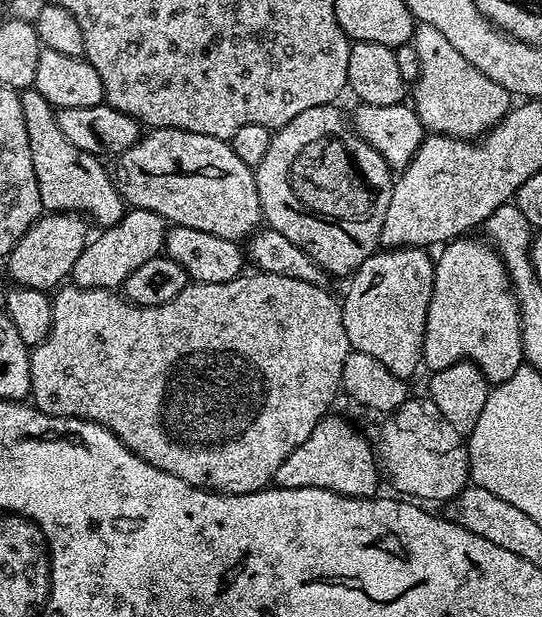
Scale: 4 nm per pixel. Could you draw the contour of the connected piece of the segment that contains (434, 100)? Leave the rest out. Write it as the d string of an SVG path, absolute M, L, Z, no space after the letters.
M416 25L413 43L419 57L419 76L413 83L413 109L424 131L444 134L446 138L478 140L507 115L513 105L513 95L501 84L489 80L485 72L473 68L437 28Z

